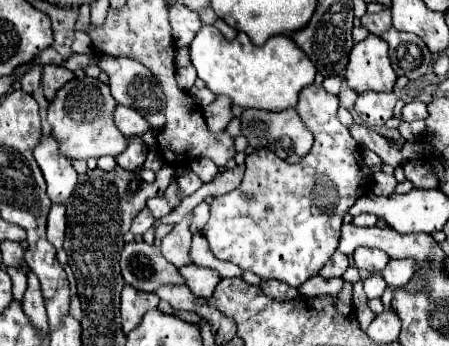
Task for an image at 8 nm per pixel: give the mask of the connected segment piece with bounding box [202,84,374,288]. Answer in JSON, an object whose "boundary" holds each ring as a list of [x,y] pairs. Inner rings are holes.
{"boundary":[[[306,86],[300,92],[296,112],[314,134],[314,146],[298,164],[286,164],[274,156],[272,150],[258,150],[246,156],[246,172],[242,184],[222,196],[216,196],[210,210],[210,220],[202,230],[202,236],[208,240],[210,250],[216,258],[228,260],[242,270],[250,270],[262,280],[280,280],[288,286],[298,288],[308,278],[316,276],[318,270],[328,262],[336,252],[342,218],[348,208],[366,194],[370,180],[374,176],[372,168],[364,162],[360,146],[350,136],[348,128],[336,116],[338,98],[328,94],[322,86]]]}

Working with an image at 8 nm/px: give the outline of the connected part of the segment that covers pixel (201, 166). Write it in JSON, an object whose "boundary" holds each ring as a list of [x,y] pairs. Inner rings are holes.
{"boundary":[[[196,158],[196,160],[192,160],[190,170],[194,174],[200,174],[202,182],[210,182],[218,174],[218,166],[210,158]]]}

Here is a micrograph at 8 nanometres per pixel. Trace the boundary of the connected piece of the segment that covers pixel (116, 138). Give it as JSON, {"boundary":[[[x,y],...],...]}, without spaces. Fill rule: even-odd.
{"boundary":[[[78,74],[70,82],[66,82],[56,98],[48,106],[46,120],[52,126],[52,136],[60,144],[60,152],[70,160],[86,160],[100,156],[118,156],[126,148],[126,136],[114,126],[112,112],[116,100],[112,98],[106,84],[96,78],[88,78],[86,74]]]}

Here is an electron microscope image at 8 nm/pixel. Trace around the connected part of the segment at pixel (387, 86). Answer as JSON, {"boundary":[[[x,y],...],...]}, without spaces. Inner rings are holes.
{"boundary":[[[368,36],[354,44],[350,62],[346,68],[348,86],[362,92],[392,92],[396,84],[396,72],[388,58],[388,44],[380,36]]]}

